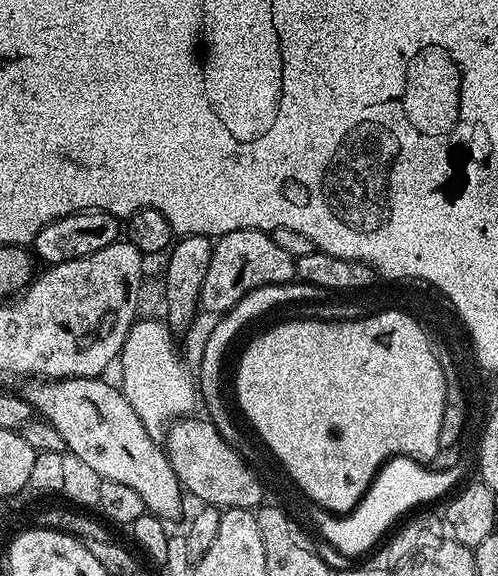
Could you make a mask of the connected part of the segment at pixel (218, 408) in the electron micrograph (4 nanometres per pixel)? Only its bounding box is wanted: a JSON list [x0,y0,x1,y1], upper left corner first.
[198,280,322,438]

